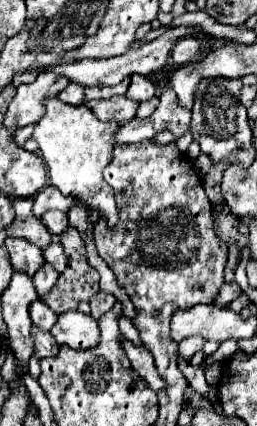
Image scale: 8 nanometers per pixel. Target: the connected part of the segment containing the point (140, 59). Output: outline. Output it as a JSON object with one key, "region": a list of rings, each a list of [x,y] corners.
{"region":[[[179,26],[179,28],[171,28],[167,30],[165,34],[161,34],[159,38],[143,44],[141,48],[131,48],[127,50],[125,54],[121,56],[115,56],[115,58],[103,58],[103,60],[83,60],[83,62],[71,62],[67,66],[57,66],[53,70],[59,70],[59,74],[65,74],[71,82],[75,84],[81,84],[81,86],[115,86],[119,84],[125,76],[133,76],[133,74],[153,74],[153,72],[159,72],[167,58],[169,58],[169,52],[173,50],[173,46],[177,44],[177,40],[181,38],[187,38],[193,34],[193,28],[189,26]]]}

